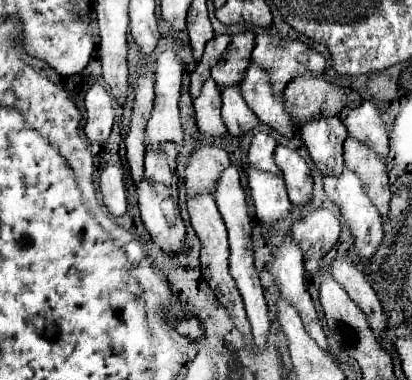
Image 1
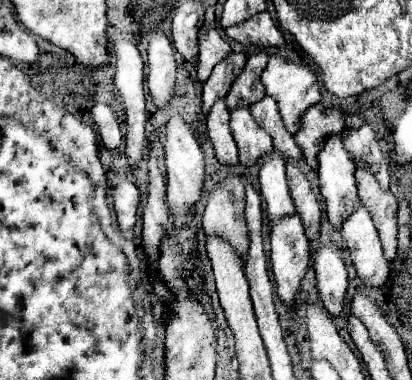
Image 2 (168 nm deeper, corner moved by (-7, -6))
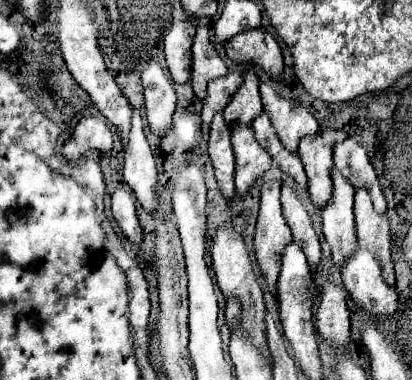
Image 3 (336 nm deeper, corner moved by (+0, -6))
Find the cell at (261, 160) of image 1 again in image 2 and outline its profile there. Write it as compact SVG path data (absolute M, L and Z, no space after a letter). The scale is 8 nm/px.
M280 156L268 158L260 168L260 192L266 202L266 212L270 222L280 216L290 216L294 212L294 202L288 192L284 170L286 170L286 160Z

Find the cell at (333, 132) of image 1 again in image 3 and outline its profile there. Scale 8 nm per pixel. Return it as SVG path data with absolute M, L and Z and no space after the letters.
M335 168L331 170L331 178L333 194L329 202L321 208L321 216L325 240L331 244L333 250L333 262L337 268L341 268L345 252L353 252L353 244L357 244L353 216L353 186Z

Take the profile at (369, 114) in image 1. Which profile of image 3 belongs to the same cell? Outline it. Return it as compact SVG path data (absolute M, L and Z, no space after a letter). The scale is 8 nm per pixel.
M345 138L343 142L335 144L333 148L333 162L335 168L357 188L365 188L371 198L373 198L373 206L377 208L377 212L385 212L387 204L385 204L385 196L379 184L379 178L375 174L375 168L365 152L365 148L355 140L355 138Z

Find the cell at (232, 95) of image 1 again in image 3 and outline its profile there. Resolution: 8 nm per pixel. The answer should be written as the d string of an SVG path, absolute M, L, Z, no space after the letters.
M233 124L231 144L235 150L235 188L237 194L245 194L271 168L271 156L259 146L249 124Z

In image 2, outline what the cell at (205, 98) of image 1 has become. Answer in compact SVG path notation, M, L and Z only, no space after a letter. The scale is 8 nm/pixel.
M216 100L208 116L208 134L210 134L218 162L232 166L232 164L238 164L238 148L232 138L228 120L230 120L230 112L226 108L226 102Z

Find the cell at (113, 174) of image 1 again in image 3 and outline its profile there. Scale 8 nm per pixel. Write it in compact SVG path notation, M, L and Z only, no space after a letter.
M117 188L111 196L111 212L115 222L119 224L121 232L127 240L139 244L141 242L141 226L135 214L135 196L131 190Z

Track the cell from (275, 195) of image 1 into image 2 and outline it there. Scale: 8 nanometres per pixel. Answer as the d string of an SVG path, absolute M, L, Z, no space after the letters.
M292 214L282 220L274 220L270 240L272 240L272 272L276 280L276 292L280 300L284 302L284 306L292 308L300 292L300 282L310 264L310 244L308 244L308 238L304 236L304 228L302 228L298 214Z

